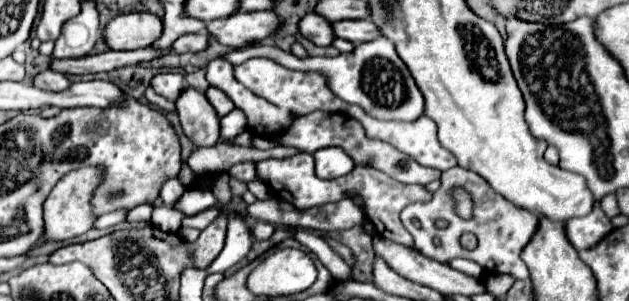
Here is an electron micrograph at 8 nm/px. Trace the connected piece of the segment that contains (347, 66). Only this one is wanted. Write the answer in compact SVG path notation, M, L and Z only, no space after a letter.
M379 36L371 42L361 42L349 54L339 54L335 58L297 58L277 46L251 45L234 50L222 56L233 65L239 65L252 57L266 57L287 68L301 70L301 72L321 72L327 80L327 86L335 96L339 96L347 104L361 106L367 114L377 120L401 120L401 122L415 122L425 114L425 100L419 92L415 80L411 78L407 66L397 56L395 46L389 38Z

